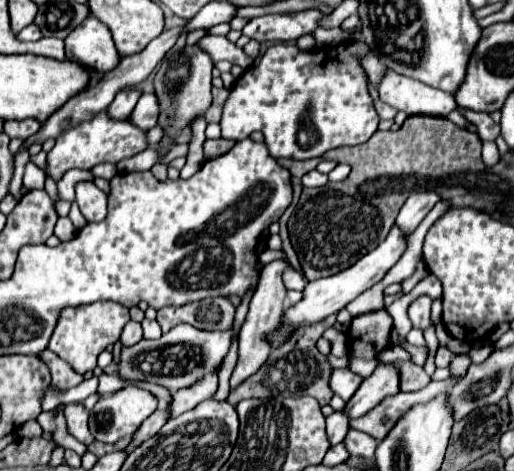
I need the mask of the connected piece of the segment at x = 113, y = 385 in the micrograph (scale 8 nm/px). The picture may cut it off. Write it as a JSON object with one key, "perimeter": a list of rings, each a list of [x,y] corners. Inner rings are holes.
{"perimeter":[[[103,373],[101,377],[99,377],[99,393],[101,395],[107,395],[107,393],[115,393],[115,391],[119,391],[121,387],[127,387],[127,383],[123,381],[123,379],[117,379],[117,375],[107,375],[107,373]]]}

